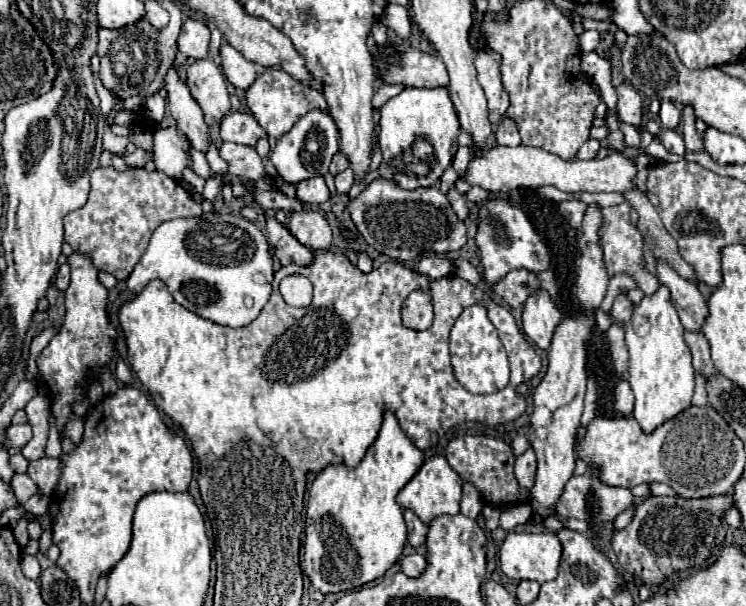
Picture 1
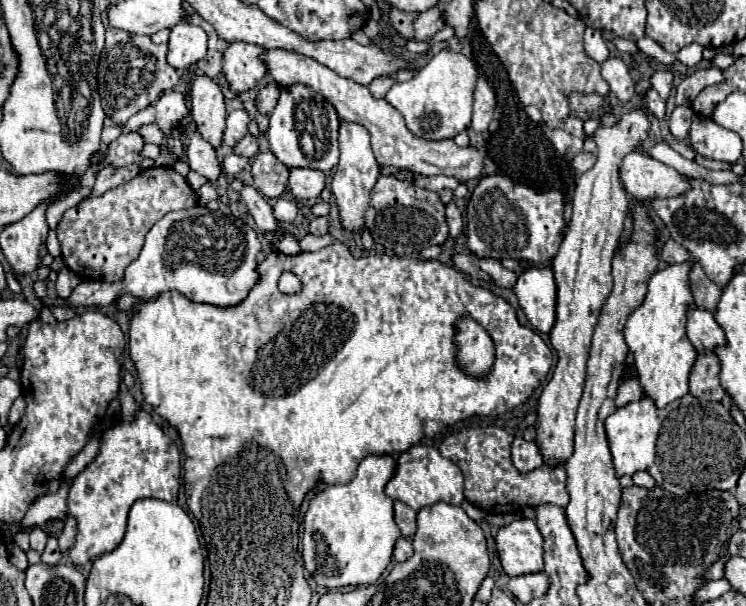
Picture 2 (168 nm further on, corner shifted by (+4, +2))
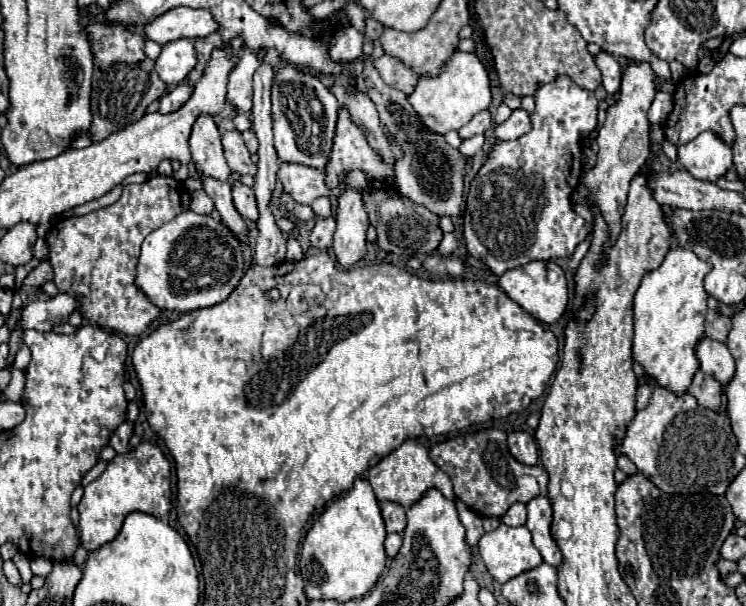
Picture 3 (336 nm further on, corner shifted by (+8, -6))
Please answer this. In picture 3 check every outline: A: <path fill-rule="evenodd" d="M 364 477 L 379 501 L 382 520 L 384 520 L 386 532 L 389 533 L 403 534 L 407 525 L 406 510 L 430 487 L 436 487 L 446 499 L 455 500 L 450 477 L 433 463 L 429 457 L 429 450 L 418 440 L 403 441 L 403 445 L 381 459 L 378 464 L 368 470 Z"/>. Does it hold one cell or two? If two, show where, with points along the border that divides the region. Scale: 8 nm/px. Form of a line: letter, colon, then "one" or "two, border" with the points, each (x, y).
A: two, border (379, 501), (391, 500), (399, 502), (407, 509)

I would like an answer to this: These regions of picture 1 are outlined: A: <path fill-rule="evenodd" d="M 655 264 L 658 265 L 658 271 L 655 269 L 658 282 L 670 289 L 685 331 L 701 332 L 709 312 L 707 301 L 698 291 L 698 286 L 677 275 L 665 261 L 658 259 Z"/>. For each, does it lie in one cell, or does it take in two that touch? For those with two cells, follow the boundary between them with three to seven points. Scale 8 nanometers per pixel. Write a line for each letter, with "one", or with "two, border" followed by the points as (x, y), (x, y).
A: one

